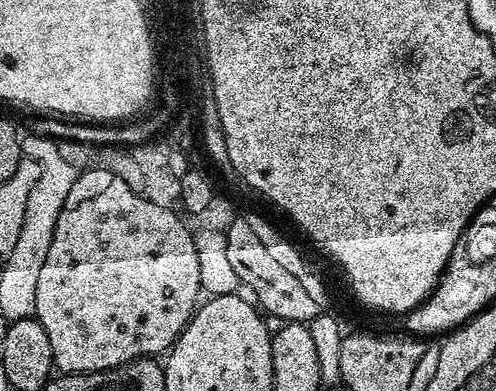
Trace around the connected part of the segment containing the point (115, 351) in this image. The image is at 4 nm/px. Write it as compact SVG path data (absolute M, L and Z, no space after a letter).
M100 171L95 181L99 186L92 193L78 197L78 192L72 191L63 205L61 215L57 215L57 227L53 227L53 243L49 243L49 255L45 255L45 264L41 267L41 276L37 278L37 307L35 320L45 327L45 335L49 335L49 347L53 351L53 364L69 373L100 373L106 369L116 369L139 357L155 357L170 350L183 329L191 322L201 301L200 264L197 261L197 247L192 231L178 217L174 208L166 209L146 200L139 191L131 189L129 183L122 181L115 172Z

